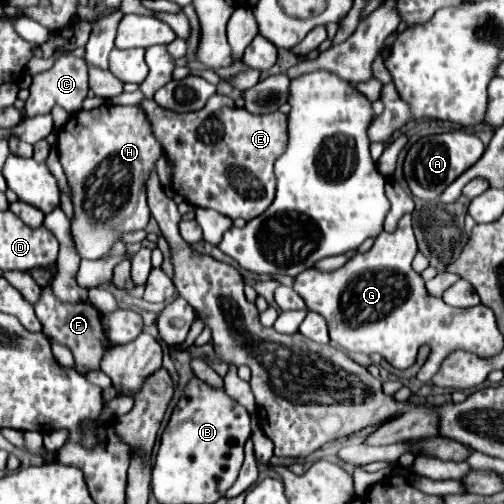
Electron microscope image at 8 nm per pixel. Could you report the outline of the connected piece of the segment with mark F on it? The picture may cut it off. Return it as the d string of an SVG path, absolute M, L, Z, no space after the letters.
M44 287L42 297L40 297L40 301L34 305L34 309L36 309L36 315L38 315L40 323L42 323L42 327L44 327L42 331L48 333L50 339L56 339L56 341L68 345L68 347L72 349L72 353L74 353L76 363L86 365L86 367L90 367L90 369L98 369L100 359L102 359L102 353L104 353L112 343L106 339L106 335L104 335L104 331L102 331L100 313L98 313L90 303L74 303L74 305L60 303L60 301L52 295L50 287Z

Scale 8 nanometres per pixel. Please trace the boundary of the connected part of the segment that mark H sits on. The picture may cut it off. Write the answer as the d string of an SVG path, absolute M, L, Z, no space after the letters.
M100 105L92 111L72 113L70 121L58 135L58 155L72 189L74 219L70 223L70 233L80 259L106 257L112 247L122 241L124 233L146 229L150 219L150 209L146 205L146 179L162 153L162 145L156 141L152 125L138 105Z

